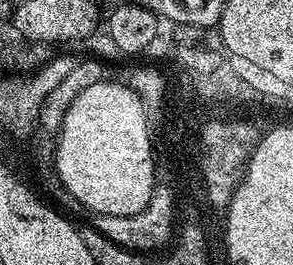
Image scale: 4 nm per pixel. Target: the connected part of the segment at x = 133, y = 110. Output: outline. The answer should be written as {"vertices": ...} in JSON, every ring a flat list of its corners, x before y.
{"vertices":[[104,78,88,89,81,90,63,116,55,146,54,171,57,176,59,172,59,180,63,183,64,190,95,216,128,216,149,206,146,201,151,184,151,159,147,131,139,103,130,88,114,79]]}

